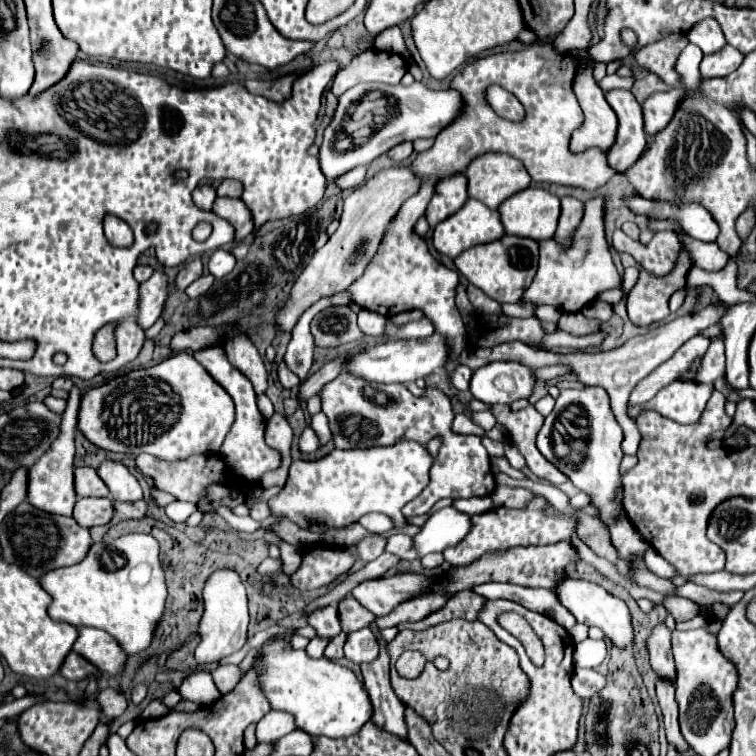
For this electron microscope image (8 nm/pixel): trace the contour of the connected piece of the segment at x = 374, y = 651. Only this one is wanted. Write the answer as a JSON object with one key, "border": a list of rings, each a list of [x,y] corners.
{"border":[[[361,628],[357,632],[347,634],[347,642],[345,642],[347,660],[351,660],[355,664],[363,664],[363,662],[375,660],[377,654],[379,654],[379,644],[369,628]]]}

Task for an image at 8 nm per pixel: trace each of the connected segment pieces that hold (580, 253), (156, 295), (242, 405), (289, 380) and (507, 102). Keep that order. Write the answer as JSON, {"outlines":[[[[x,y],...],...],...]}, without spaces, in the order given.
{"outlines":[[[[595,196],[585,202],[585,212],[581,218],[581,226],[573,232],[571,246],[561,246],[555,242],[555,238],[541,240],[541,258],[539,258],[539,270],[529,286],[525,290],[523,300],[531,302],[535,306],[551,304],[559,308],[561,312],[579,312],[583,306],[593,302],[601,292],[611,288],[621,288],[621,278],[617,274],[617,268],[613,264],[609,244],[605,240],[605,198]]],[[[155,270],[153,276],[141,284],[141,304],[139,304],[139,324],[141,328],[149,328],[161,316],[161,310],[169,298],[169,278]]],[[[209,346],[203,350],[195,352],[195,360],[215,378],[215,382],[219,382],[233,398],[235,402],[235,422],[221,446],[221,456],[227,464],[227,468],[233,474],[241,474],[243,480],[247,482],[259,482],[259,478],[267,472],[267,470],[275,470],[281,464],[279,452],[267,448],[263,434],[265,434],[265,418],[257,408],[257,396],[253,392],[253,386],[249,382],[247,376],[243,376],[235,366],[229,364],[225,352],[221,346]]],[[[281,362],[279,366],[277,366],[277,374],[279,374],[279,382],[283,384],[283,388],[295,388],[295,386],[299,386],[301,382],[299,382],[299,378],[285,366],[285,362]]],[[[491,86],[491,88],[487,90],[487,102],[491,104],[491,108],[493,108],[501,118],[519,122],[519,120],[523,120],[523,116],[525,116],[525,110],[523,110],[521,102],[519,102],[513,94],[509,94],[507,90],[501,90],[499,86]]]]}

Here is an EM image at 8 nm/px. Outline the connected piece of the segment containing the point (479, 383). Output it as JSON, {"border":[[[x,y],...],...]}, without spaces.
{"border":[[[489,362],[471,378],[471,394],[485,404],[511,404],[529,398],[533,386],[533,368],[521,362]]]}

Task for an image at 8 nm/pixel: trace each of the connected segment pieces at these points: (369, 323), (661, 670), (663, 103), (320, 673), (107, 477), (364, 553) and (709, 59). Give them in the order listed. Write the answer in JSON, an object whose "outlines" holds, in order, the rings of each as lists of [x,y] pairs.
{"outlines":[[[[361,310],[359,312],[359,328],[365,336],[375,336],[379,338],[383,334],[383,326],[385,326],[385,318],[379,316],[379,314],[373,314],[373,312],[367,312],[367,310]]],[[[659,624],[653,628],[649,636],[649,656],[651,656],[651,668],[661,680],[675,680],[675,662],[671,652],[671,632],[665,624]]],[[[671,88],[665,92],[655,92],[643,102],[643,120],[645,120],[645,132],[657,134],[661,132],[673,118],[675,110],[683,102],[685,92],[681,88]]],[[[287,640],[279,642],[265,642],[263,656],[257,660],[255,668],[261,670],[261,688],[271,704],[273,710],[289,712],[295,718],[299,730],[307,732],[309,736],[327,736],[327,738],[349,738],[361,730],[365,722],[371,720],[373,706],[369,700],[367,690],[359,682],[359,678],[345,666],[327,660],[327,658],[309,658],[305,650],[293,650]]],[[[105,460],[97,468],[97,474],[107,484],[113,500],[133,502],[133,500],[141,500],[143,498],[143,492],[141,492],[141,486],[139,486],[137,478],[123,466],[123,462]]],[[[377,536],[365,538],[363,542],[359,542],[359,544],[355,546],[359,558],[363,558],[365,562],[375,560],[375,558],[383,552],[383,548],[385,548],[385,540],[383,540],[383,538],[377,538]]],[[[725,46],[723,50],[703,56],[701,60],[701,78],[721,78],[739,68],[743,62],[743,54],[733,50],[733,46]]]]}

